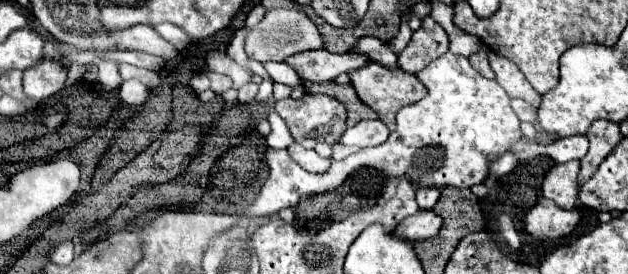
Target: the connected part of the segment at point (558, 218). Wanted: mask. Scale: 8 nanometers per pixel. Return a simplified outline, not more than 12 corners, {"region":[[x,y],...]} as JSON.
{"region":[[540,198],[525,216],[525,232],[561,238],[579,224],[579,208]]}

